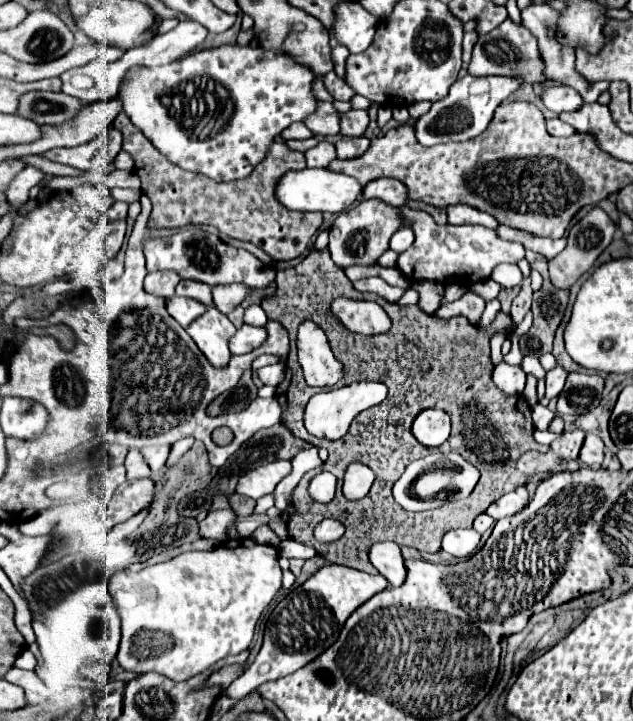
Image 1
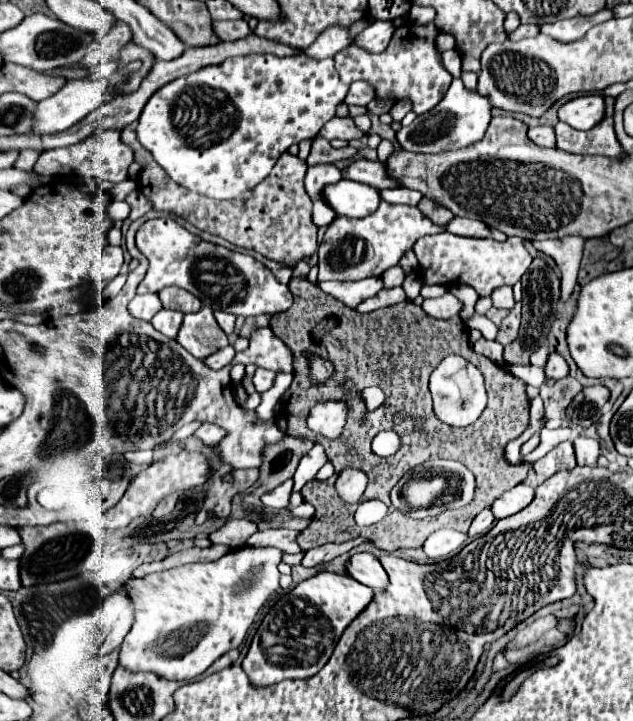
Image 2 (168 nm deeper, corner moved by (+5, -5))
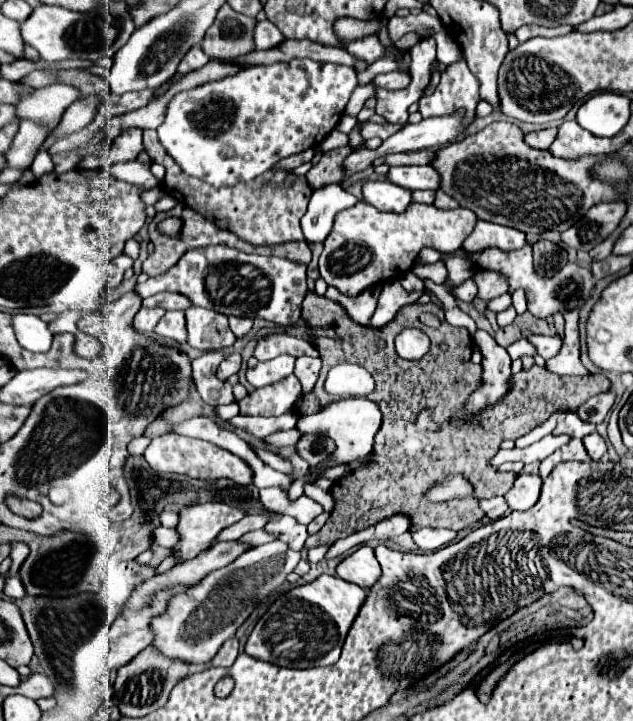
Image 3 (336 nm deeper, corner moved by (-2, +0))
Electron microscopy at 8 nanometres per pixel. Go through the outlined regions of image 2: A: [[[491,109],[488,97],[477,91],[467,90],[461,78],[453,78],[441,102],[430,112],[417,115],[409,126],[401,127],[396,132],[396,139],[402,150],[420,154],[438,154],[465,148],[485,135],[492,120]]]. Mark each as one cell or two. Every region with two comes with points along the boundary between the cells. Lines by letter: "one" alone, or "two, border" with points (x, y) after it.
A: one

